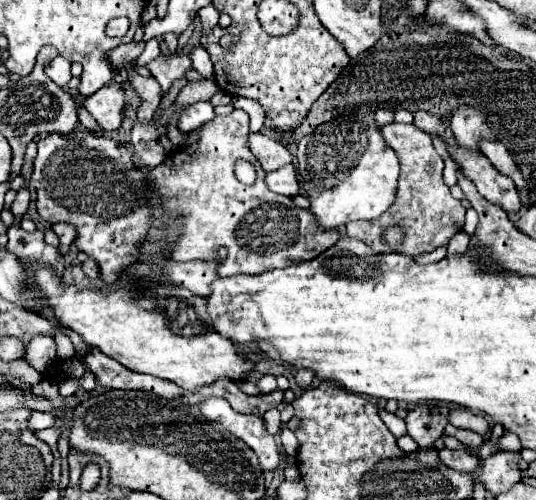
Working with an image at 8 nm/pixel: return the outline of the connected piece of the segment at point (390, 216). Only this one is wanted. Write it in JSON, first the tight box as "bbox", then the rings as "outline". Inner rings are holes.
{"bbox":[347,124,465,256],"outline":[[[387,124],[381,128],[383,138],[387,144],[397,152],[401,162],[401,176],[399,176],[399,190],[395,204],[381,214],[377,220],[355,220],[347,224],[347,234],[351,238],[363,240],[375,252],[399,252],[407,256],[419,256],[425,252],[433,252],[439,246],[449,244],[455,232],[463,228],[465,222],[465,208],[459,200],[455,200],[449,192],[449,186],[443,182],[443,158],[435,152],[431,136],[420,130],[415,124]],[[399,226],[403,228],[403,242],[395,248],[385,244],[383,234],[387,228]]]}

